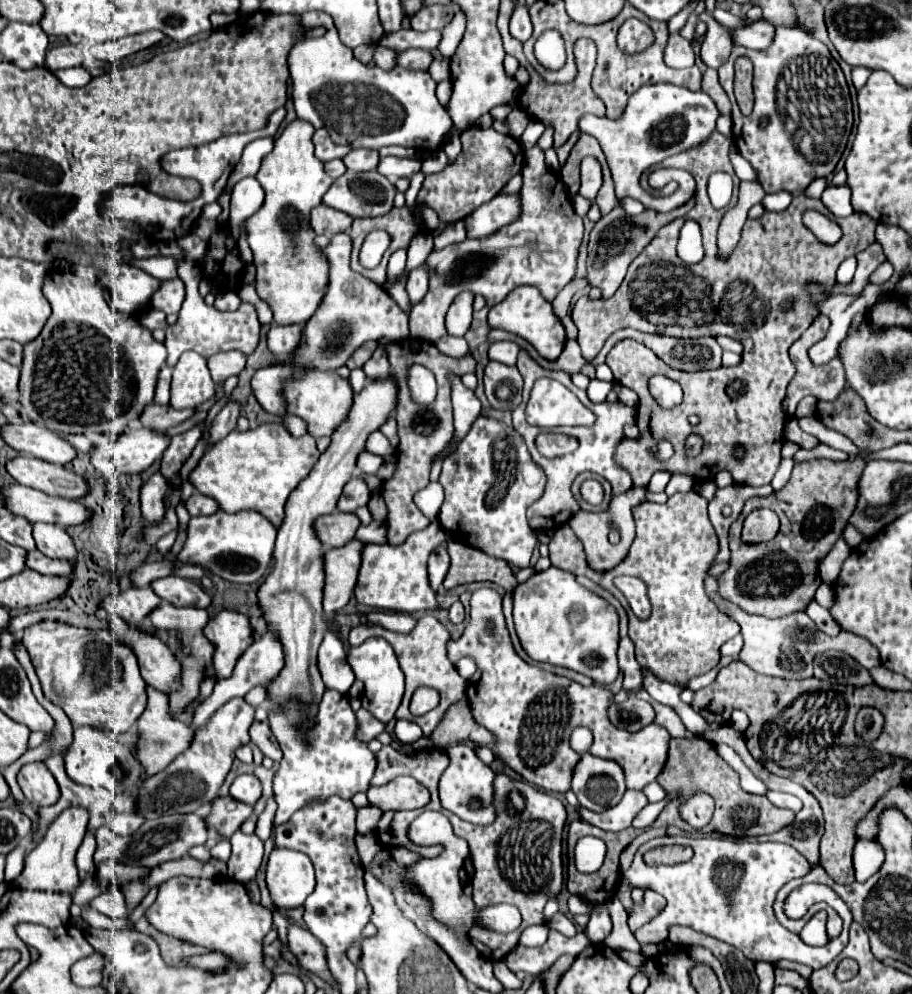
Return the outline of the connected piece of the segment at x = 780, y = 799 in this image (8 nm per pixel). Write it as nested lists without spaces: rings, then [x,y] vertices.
[[[768,790],[768,792],[766,792],[766,798],[768,798],[776,808],[790,808],[792,812],[800,812],[800,810],[802,810],[802,802],[800,802],[796,796],[792,796],[792,794]]]

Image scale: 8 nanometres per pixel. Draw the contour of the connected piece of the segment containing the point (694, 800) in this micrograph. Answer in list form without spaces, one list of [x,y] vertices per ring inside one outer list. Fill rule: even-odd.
[[[698,792],[696,796],[684,800],[684,804],[680,806],[682,818],[690,826],[694,826],[696,830],[704,828],[710,822],[712,812],[714,812],[714,800],[708,794],[702,794],[702,792]]]

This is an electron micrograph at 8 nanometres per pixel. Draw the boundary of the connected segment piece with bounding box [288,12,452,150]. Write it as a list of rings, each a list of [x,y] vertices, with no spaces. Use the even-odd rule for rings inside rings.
[[[324,12],[302,14],[302,24],[306,28],[324,26],[326,34],[320,38],[304,38],[290,50],[292,98],[298,118],[310,122],[314,128],[326,128],[334,142],[352,148],[378,150],[382,146],[370,144],[420,146],[442,142],[452,128],[452,118],[440,106],[434,80],[428,72],[402,70],[400,66],[385,71],[358,62],[352,50],[340,42],[332,18]],[[364,86],[368,90],[366,96],[350,94],[350,90]]]

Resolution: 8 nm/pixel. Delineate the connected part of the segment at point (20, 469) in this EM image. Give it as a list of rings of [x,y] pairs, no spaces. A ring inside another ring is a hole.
[[[18,456],[6,464],[8,474],[22,486],[38,488],[50,496],[82,500],[90,490],[88,482],[72,470],[38,460],[34,456]]]

